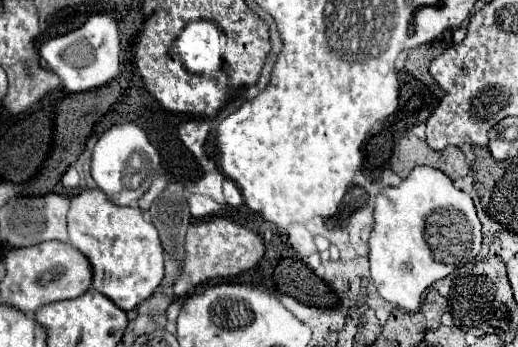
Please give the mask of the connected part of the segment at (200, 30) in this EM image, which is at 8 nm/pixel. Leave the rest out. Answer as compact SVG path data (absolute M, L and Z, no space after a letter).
M206 20L188 23L178 35L178 53L190 73L216 75L222 71L222 55L218 53L219 32Z

